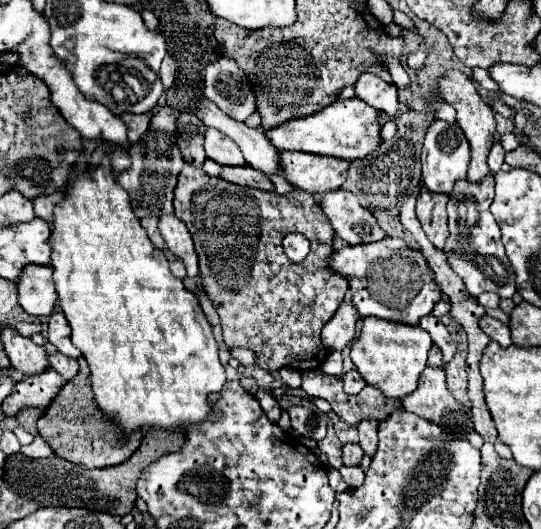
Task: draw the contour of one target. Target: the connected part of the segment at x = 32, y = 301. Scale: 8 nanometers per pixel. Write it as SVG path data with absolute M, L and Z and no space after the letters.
M28 266L18 284L20 306L32 316L50 316L56 306L52 266Z

